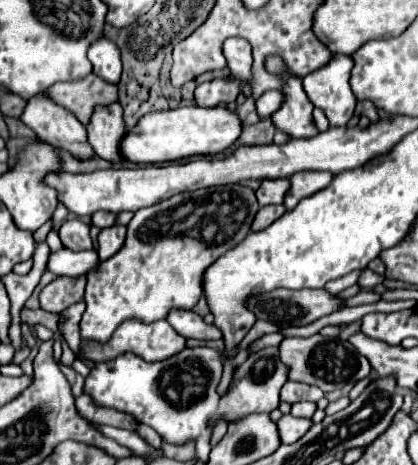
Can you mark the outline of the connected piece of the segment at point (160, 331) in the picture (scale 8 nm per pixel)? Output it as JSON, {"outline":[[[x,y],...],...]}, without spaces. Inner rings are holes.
{"outline":[[[127,320],[117,328],[117,332],[113,334],[113,338],[107,344],[97,344],[97,342],[83,344],[81,342],[81,348],[83,348],[85,358],[89,358],[93,362],[107,362],[107,360],[113,360],[115,356],[119,356],[123,352],[133,352],[147,362],[157,362],[157,360],[167,360],[167,356],[175,356],[183,348],[187,348],[187,338],[179,336],[171,328],[171,324],[167,324],[165,320],[159,320],[155,324],[141,324],[137,320]]]}

